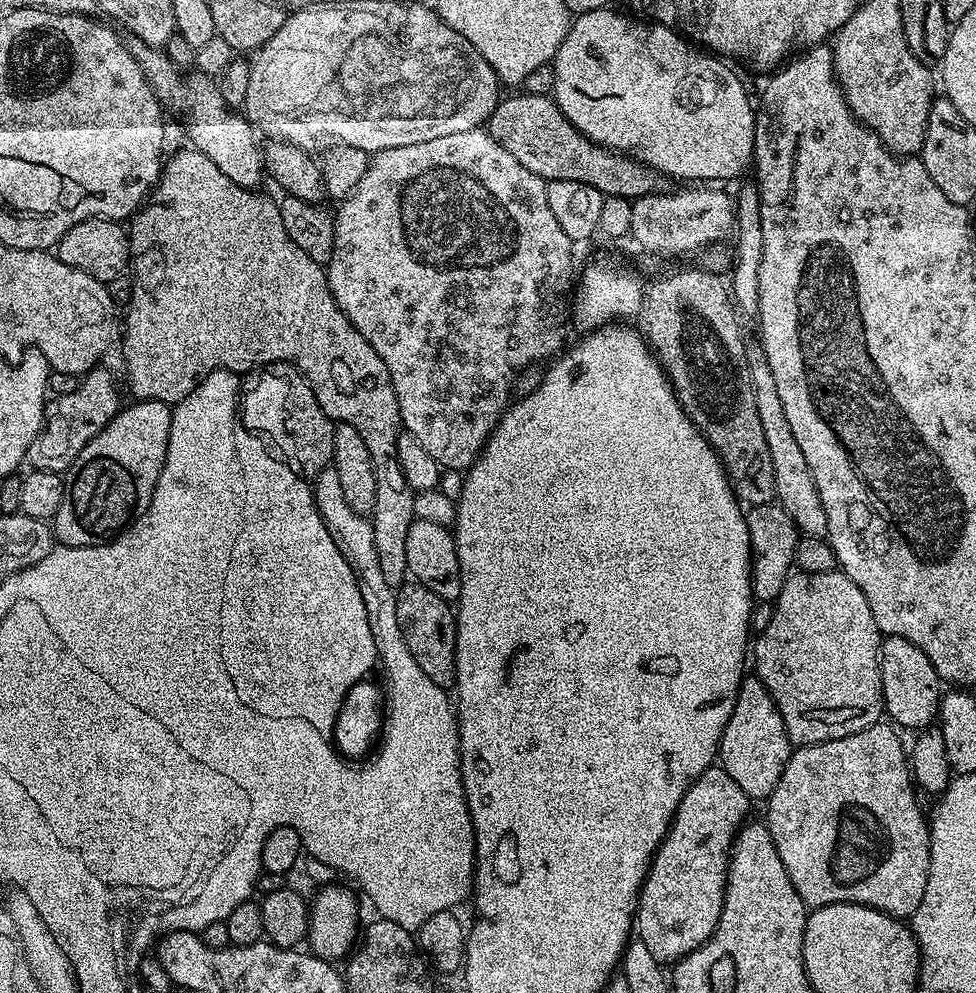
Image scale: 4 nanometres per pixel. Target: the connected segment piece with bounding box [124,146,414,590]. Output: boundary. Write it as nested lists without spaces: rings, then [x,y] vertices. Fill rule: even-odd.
[[[184,146],[181,152],[176,152],[171,156],[172,153],[163,161],[160,183],[152,189],[150,199],[135,216],[131,217],[126,228],[132,277],[132,298],[126,305],[128,321],[124,324],[124,364],[128,367],[129,390],[133,392],[136,400],[157,400],[163,404],[175,406],[182,398],[186,398],[186,394],[190,394],[190,390],[196,388],[203,376],[208,376],[219,368],[225,368],[227,372],[245,374],[244,372],[250,371],[251,368],[260,370],[265,366],[281,362],[295,366],[307,378],[309,386],[314,390],[326,415],[334,422],[354,426],[354,430],[358,430],[358,434],[362,434],[362,438],[366,438],[366,450],[370,450],[372,460],[376,463],[376,481],[378,482],[378,494],[370,513],[374,546],[377,547],[378,563],[382,568],[383,577],[386,578],[386,582],[392,589],[399,589],[408,576],[406,533],[410,530],[414,519],[412,514],[414,493],[404,483],[404,475],[400,473],[400,463],[396,461],[396,440],[400,437],[402,425],[398,398],[394,394],[394,386],[390,382],[390,370],[386,370],[386,362],[382,362],[382,358],[378,358],[374,346],[370,346],[370,342],[366,342],[366,338],[362,338],[362,334],[352,325],[350,318],[346,318],[346,314],[340,309],[338,302],[334,302],[334,294],[328,285],[327,271],[317,260],[310,258],[306,254],[306,250],[301,250],[298,242],[294,242],[294,238],[290,238],[290,234],[286,234],[286,226],[282,226],[280,205],[275,199],[267,200],[266,197],[259,196],[261,194],[259,191],[243,188],[230,182],[230,178],[226,178],[226,174],[222,174],[222,170],[218,170],[218,166],[214,166],[214,162],[210,162],[210,158],[206,158],[206,154],[197,152],[191,146]]]

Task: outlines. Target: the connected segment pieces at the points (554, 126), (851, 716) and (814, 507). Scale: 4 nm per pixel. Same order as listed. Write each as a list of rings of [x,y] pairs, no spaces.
[[[519,94],[501,99],[492,117],[488,120],[486,131],[530,174],[538,174],[546,182],[565,180],[566,182],[586,182],[586,186],[594,186],[603,196],[621,196],[633,201],[637,196],[659,193],[662,186],[661,173],[648,167],[623,152],[613,152],[611,148],[583,136],[577,125],[570,119],[569,113],[559,103],[552,101],[551,95],[530,96]]]
[[[797,571],[784,583],[774,605],[773,617],[754,640],[754,676],[770,690],[770,698],[774,698],[778,714],[782,714],[791,745],[797,748],[846,738],[877,723],[884,712],[880,673],[882,633],[874,622],[874,614],[870,614],[866,594],[854,586],[845,572],[810,574]]]
[[[750,340],[745,343],[747,369],[750,370],[751,386],[754,390],[757,403],[758,418],[761,419],[762,432],[766,437],[766,444],[770,449],[771,462],[774,465],[774,482],[777,503],[782,505],[797,531],[807,536],[824,536],[828,530],[825,507],[818,497],[813,474],[791,433],[790,422],[787,421],[786,412],[782,407],[782,398],[779,397],[778,386],[775,385],[774,376],[770,371],[770,364],[766,361],[764,347],[759,341]]]

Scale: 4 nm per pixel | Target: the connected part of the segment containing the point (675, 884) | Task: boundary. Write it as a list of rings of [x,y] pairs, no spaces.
[[[713,766],[705,770],[686,790],[676,816],[656,849],[648,876],[640,888],[640,903],[636,906],[634,928],[638,939],[646,944],[661,966],[675,965],[677,960],[690,955],[714,935],[724,909],[724,887],[728,885],[728,862],[736,836],[744,827],[748,816],[750,797],[726,774],[726,770]]]

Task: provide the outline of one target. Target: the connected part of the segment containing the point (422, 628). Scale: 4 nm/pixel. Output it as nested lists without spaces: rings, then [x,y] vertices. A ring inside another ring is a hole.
[[[408,582],[396,592],[398,626],[402,626],[402,634],[406,638],[406,646],[410,646],[410,654],[414,654],[418,666],[426,676],[440,688],[451,689],[456,682],[456,618],[454,608],[449,601],[438,598],[434,590],[426,590],[426,586]]]

